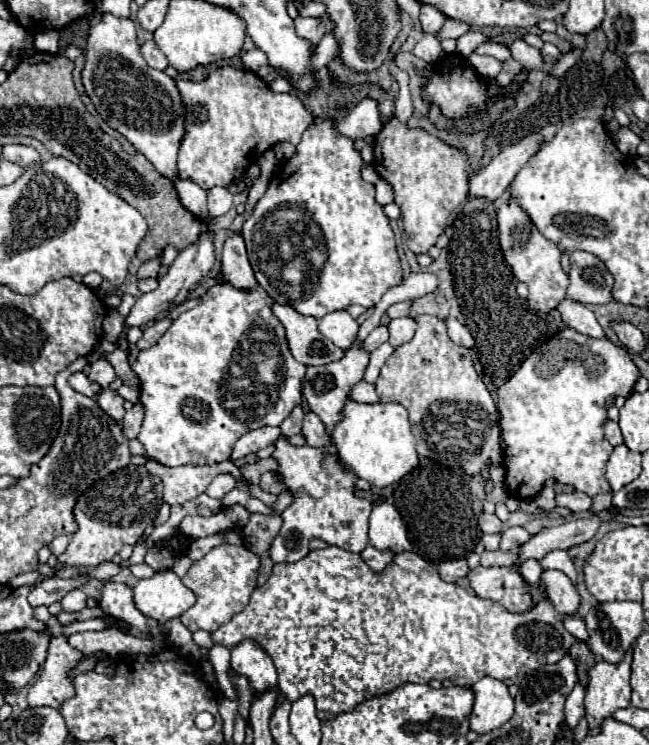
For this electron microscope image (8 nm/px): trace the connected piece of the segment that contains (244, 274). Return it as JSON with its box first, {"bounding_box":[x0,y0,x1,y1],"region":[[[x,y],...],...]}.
{"bounding_box":[221,233,259,289],"region":[[[235,233],[231,239],[225,241],[221,263],[223,263],[221,265],[223,279],[229,285],[235,285],[235,289],[255,289],[255,285],[259,285],[247,259],[243,237],[239,233]]]}

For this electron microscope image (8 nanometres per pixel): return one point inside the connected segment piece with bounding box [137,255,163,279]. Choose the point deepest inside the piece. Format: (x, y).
(150, 269)

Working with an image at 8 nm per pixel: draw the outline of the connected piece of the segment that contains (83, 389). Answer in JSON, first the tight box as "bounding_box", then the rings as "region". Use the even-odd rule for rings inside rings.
{"bounding_box":[69,373,101,397],"region":[[[73,373],[73,375],[69,377],[69,385],[71,385],[75,391],[79,391],[79,393],[83,393],[83,395],[87,395],[87,397],[95,397],[95,395],[101,391],[101,387],[95,385],[85,373]]]}

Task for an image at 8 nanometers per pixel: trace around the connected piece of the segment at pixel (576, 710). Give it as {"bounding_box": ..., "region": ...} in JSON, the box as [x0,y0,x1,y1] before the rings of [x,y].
{"bounding_box":[565,683,585,727],"region":[[[577,683],[575,689],[571,691],[571,695],[565,701],[565,723],[569,727],[577,727],[577,723],[581,721],[581,717],[585,715],[585,707],[583,707],[583,699],[585,699],[585,689]]]}

